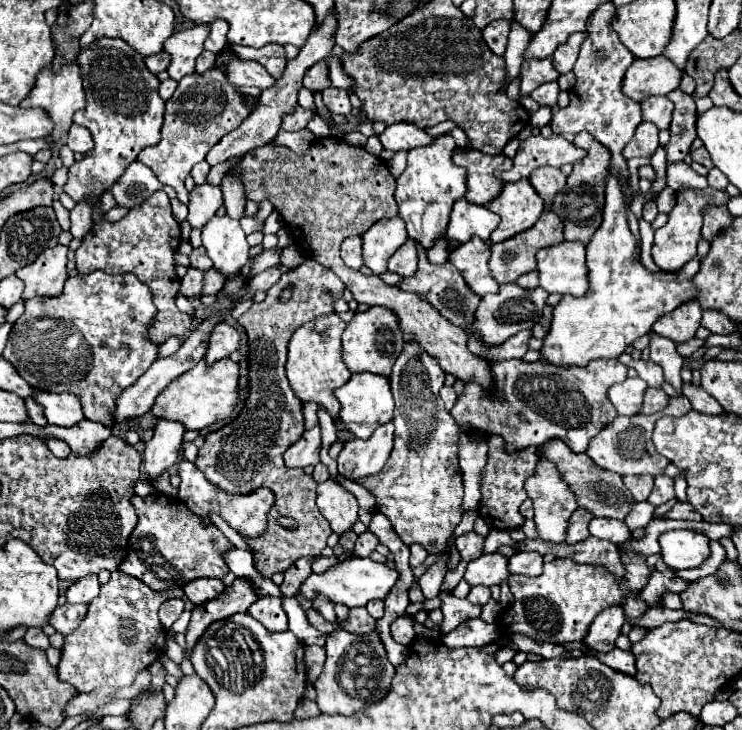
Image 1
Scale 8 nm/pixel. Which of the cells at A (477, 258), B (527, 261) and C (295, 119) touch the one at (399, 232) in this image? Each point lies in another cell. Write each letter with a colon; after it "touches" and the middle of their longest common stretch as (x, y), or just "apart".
A: apart
B: apart
C: apart

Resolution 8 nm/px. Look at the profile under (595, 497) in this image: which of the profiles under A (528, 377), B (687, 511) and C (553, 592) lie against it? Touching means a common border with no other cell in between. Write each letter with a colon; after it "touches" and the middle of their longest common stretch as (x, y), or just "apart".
A: touches (565, 443)
B: apart
C: apart

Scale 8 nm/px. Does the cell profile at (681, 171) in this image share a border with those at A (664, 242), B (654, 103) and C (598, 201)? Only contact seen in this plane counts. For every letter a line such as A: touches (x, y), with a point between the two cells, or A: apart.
A: touches (691, 187)
B: apart
C: apart

